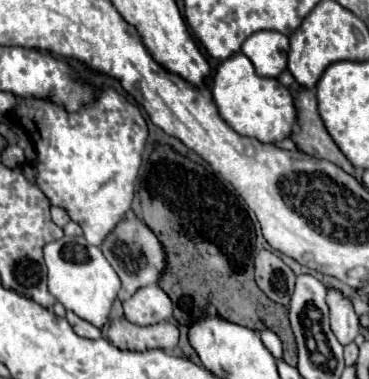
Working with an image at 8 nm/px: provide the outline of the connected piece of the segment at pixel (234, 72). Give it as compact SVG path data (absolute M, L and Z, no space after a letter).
M233 53L217 65L211 89L219 115L237 133L255 137L261 143L273 143L291 135L291 127L295 125L295 105L291 93L277 79L255 75L251 61L243 53Z

